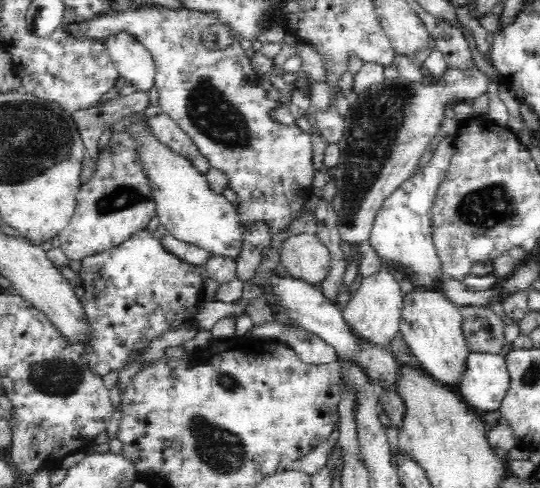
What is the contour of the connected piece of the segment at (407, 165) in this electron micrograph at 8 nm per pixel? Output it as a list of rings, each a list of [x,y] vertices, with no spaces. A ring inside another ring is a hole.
[[[472,60],[472,66],[468,68],[447,67],[438,80],[409,82],[398,77],[374,84],[351,98],[349,111],[344,116],[343,136],[337,143],[340,148],[340,158],[334,166],[332,175],[337,190],[332,198],[332,206],[336,210],[340,240],[348,242],[351,246],[364,246],[364,242],[369,240],[375,212],[399,184],[410,178],[418,166],[418,160],[422,158],[424,151],[434,140],[434,136],[439,134],[446,108],[460,102],[470,102],[473,98],[486,93],[490,83]]]

